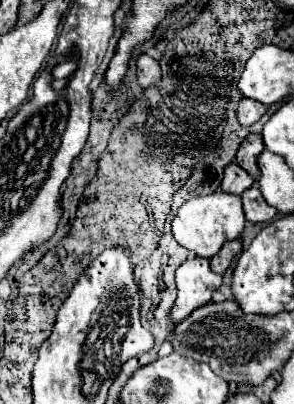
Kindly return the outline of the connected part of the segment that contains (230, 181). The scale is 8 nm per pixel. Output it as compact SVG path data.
M230 163L226 167L220 189L226 193L232 193L232 195L242 195L246 189L252 187L252 183L254 183L254 179L242 167L238 167L236 163Z

